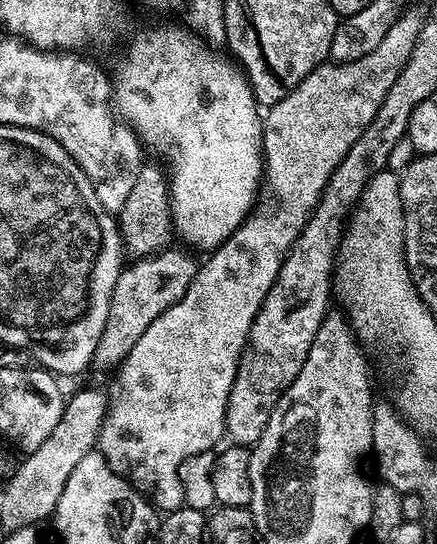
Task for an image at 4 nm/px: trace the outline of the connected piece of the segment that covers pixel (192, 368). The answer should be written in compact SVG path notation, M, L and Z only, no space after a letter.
M397 31L395 35L390 34L386 37L382 42L382 46L378 46L378 50L370 50L370 54L366 54L366 58L358 58L354 62L346 62L345 64L339 62L320 64L313 72L306 74L306 78L302 78L302 82L298 82L298 86L294 86L294 90L290 90L290 94L286 94L286 98L282 98L282 102L278 102L273 108L269 108L263 113L266 176L267 179L276 180L276 196L280 199L280 209L273 216L266 217L265 220L259 220L256 214L249 215L248 219L236 229L231 239L219 245L209 255L213 256L205 264L201 263L197 267L196 277L190 282L190 286L184 296L177 300L176 303L171 304L161 316L154 318L154 322L150 322L150 326L146 326L146 334L142 334L142 338L138 338L138 342L134 342L134 350L130 350L130 354L126 354L126 358L111 377L111 380L113 379L112 393L109 391L106 396L107 407L104 410L104 420L100 423L98 450L106 458L110 470L114 470L114 474L118 474L121 478L127 480L152 505L153 509L160 511L161 508L161 513L167 514L173 512L175 508L185 507L182 482L180 481L182 462L186 462L186 458L194 458L194 454L213 451L217 447L215 444L219 442L220 436L222 440L222 435L225 433L224 414L228 405L228 394L230 386L236 377L236 366L240 361L240 355L244 352L244 346L248 341L249 328L262 306L270 286L274 286L274 278L278 278L280 267L284 264L284 257L288 255L288 251L295 244L297 236L300 235L300 229L307 223L310 213L320 203L320 198L324 195L324 187L328 185L328 179L332 176L332 171L340 165L342 158L346 158L350 146L354 146L354 142L358 142L358 138L362 138L362 130L366 130L366 126L370 126L370 121L374 118L374 114L378 114L378 106L382 106L382 98L386 98L386 93L389 92L390 86L394 86L394 78L398 78L398 74L402 74L402 66L406 66L406 62L410 58L410 50L414 39L413 33L411 31L399 32Z

